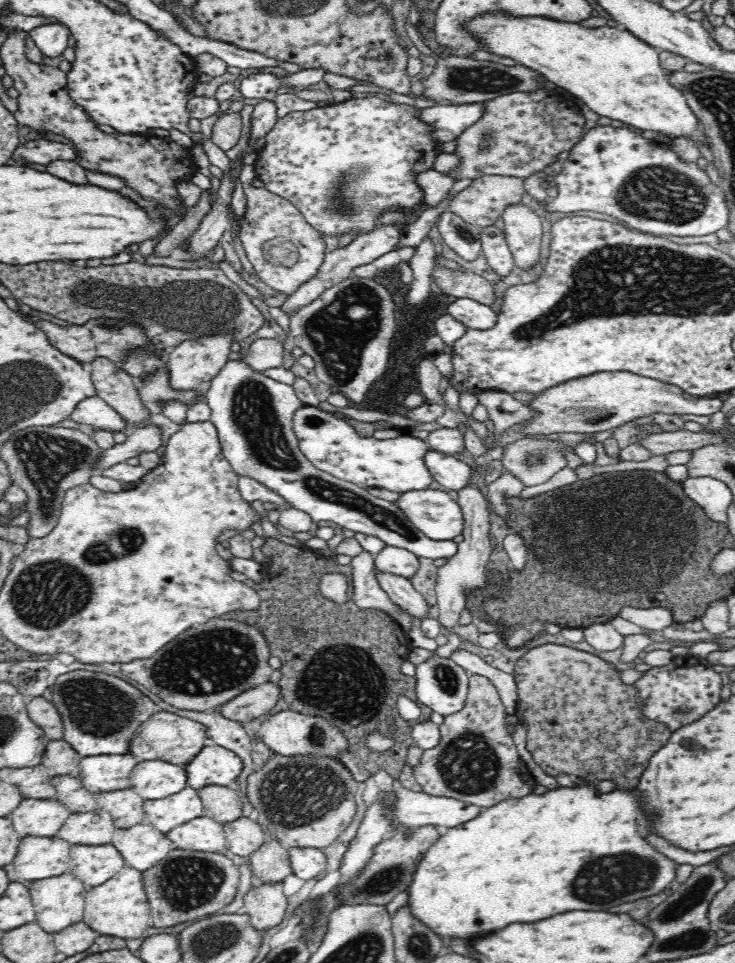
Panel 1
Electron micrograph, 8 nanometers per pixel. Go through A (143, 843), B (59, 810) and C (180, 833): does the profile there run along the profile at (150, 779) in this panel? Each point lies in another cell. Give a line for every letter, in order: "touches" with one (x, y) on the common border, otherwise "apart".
A: apart
B: apart
C: apart

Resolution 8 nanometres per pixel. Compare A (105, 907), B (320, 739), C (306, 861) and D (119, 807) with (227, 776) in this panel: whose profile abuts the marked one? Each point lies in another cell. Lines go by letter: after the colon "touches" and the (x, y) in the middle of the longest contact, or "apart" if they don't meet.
A: apart
B: apart
C: apart
D: apart

